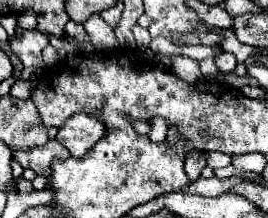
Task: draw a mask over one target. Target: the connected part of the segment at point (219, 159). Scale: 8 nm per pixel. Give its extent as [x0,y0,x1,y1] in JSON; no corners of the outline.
[205,150,231,168]

